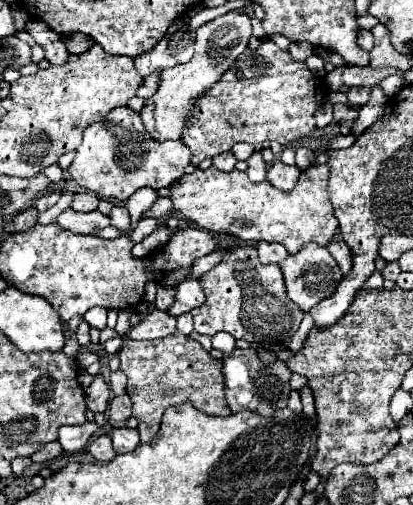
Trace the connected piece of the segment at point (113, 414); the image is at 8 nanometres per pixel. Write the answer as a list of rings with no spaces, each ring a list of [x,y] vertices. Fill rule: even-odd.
[[[127,395],[113,397],[107,407],[107,421],[111,427],[123,427],[131,417],[131,399]]]

